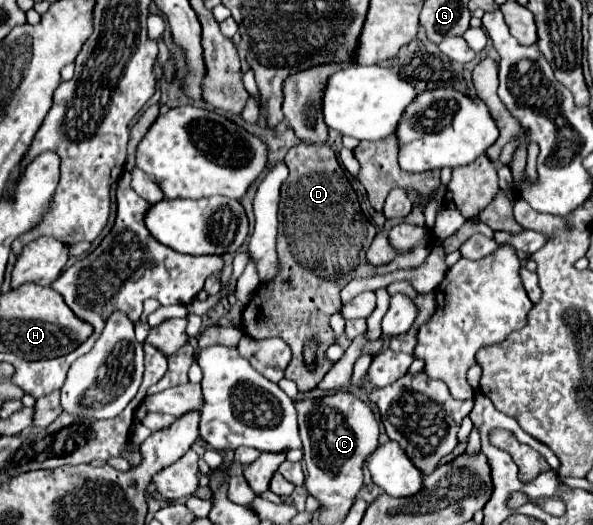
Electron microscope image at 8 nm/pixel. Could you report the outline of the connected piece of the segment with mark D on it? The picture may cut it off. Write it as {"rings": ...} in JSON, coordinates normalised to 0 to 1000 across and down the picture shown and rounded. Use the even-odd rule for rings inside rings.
{"rings":[[[504,272],[481,295],[487,337],[474,352],[467,482],[470,520],[437,543],[406,600],[406,630],[427,646],[474,642],[494,669],[494,684],[481,703],[481,718],[497,726],[504,745],[528,741],[558,703],[545,672],[562,653],[555,604],[575,585],[575,550],[602,528],[629,528],[673,512],[673,501],[629,509],[616,482],[636,444],[632,429],[612,410],[602,371],[589,352],[582,326],[568,310],[558,276]],[[535,638],[535,695],[528,707],[514,699],[514,650]]]}

